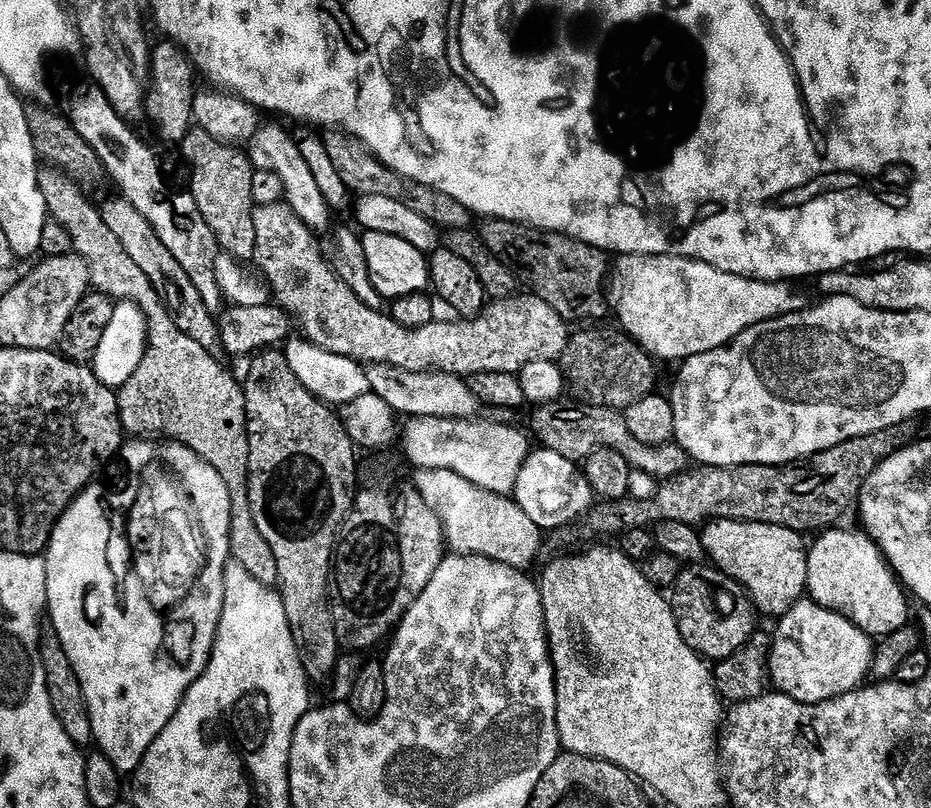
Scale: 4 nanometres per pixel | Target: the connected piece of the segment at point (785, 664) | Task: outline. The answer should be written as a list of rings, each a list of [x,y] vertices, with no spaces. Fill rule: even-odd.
[[[801,602],[779,617],[777,624],[780,625],[776,628],[776,645],[770,648],[768,657],[768,675],[771,683],[776,683],[775,691],[783,692],[803,704],[821,704],[835,696],[855,692],[865,683],[864,675],[869,675],[874,659],[873,641],[840,613],[831,612],[815,602]]]

